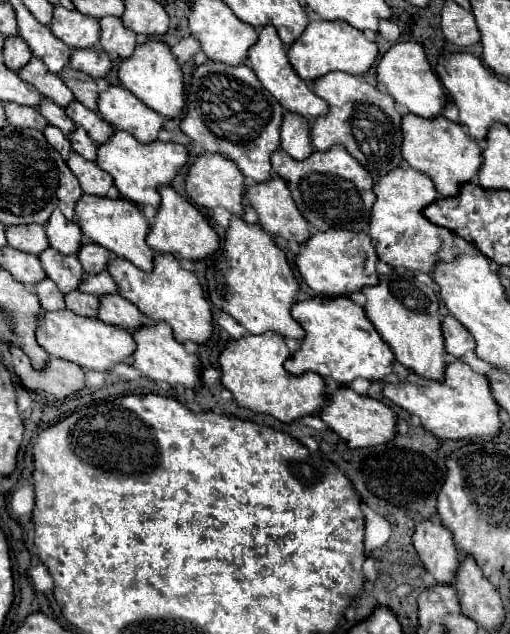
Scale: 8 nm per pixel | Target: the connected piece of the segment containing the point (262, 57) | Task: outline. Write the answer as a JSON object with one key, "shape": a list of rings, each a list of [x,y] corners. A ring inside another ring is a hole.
{"shape":[[[264,26],[258,30],[258,40],[256,44],[248,50],[248,64],[250,68],[254,70],[256,78],[260,80],[260,84],[288,110],[288,112],[296,112],[308,120],[314,120],[316,116],[328,112],[328,104],[318,98],[310,88],[308,88],[308,82],[304,82],[296,72],[294,68],[290,66],[288,62],[288,56],[286,56],[286,50],[284,50],[284,44],[282,40],[278,38],[278,32],[274,26]]]}

